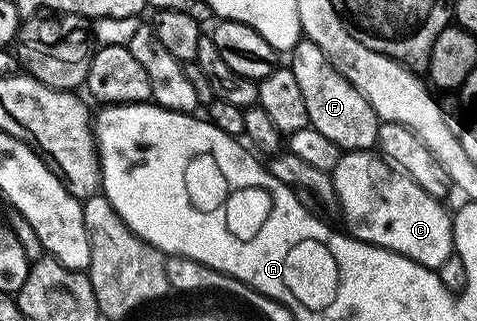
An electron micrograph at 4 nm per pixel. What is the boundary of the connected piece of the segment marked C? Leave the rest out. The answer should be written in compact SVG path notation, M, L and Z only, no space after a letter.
M374 150L340 154L333 172L337 207L347 218L346 230L363 243L409 257L422 267L438 269L447 264L457 247L457 231L451 228L451 215L440 200L434 199L417 181L388 163Z

